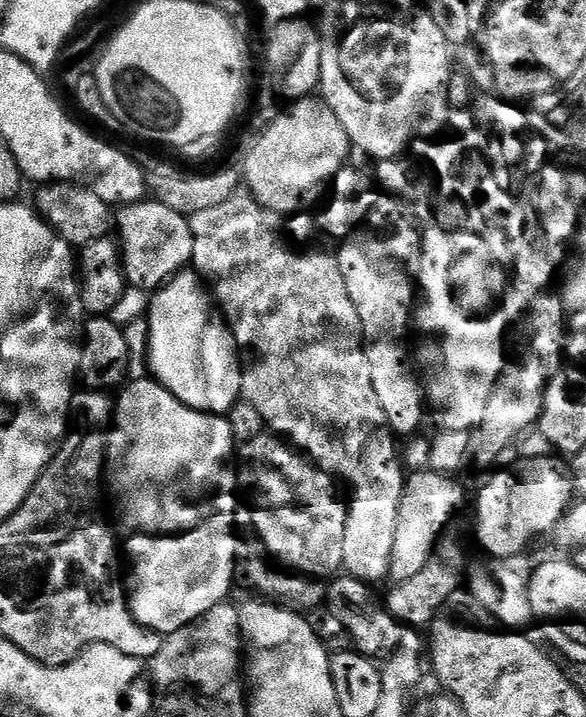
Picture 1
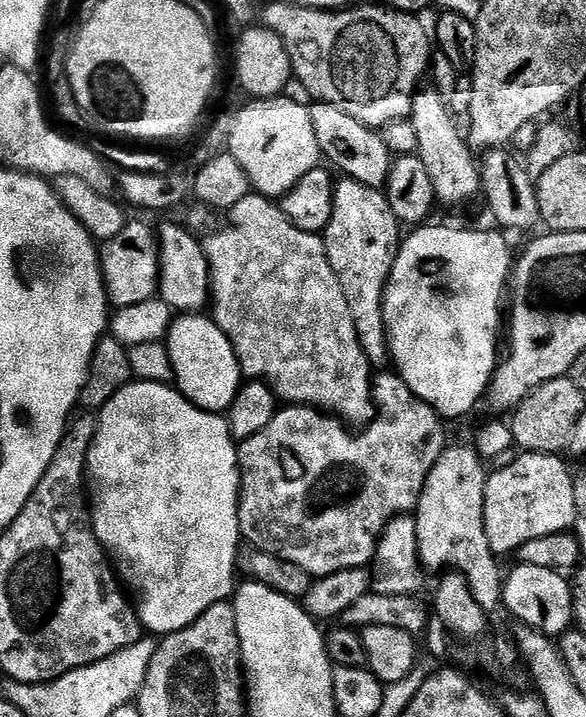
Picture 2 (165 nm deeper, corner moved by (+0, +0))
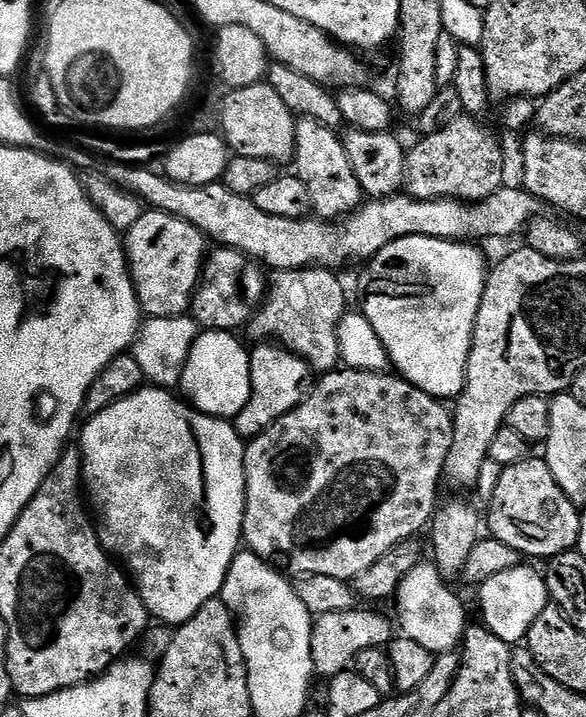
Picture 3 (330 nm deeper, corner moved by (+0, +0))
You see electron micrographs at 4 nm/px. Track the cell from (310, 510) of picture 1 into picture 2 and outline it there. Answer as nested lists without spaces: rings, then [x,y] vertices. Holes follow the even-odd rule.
[[[384,370],[373,379],[372,402],[376,406],[376,415],[371,424],[363,429],[360,437],[351,436],[349,425],[343,420],[325,414],[319,408],[307,406],[284,406],[277,411],[276,416],[266,426],[266,430],[258,430],[254,438],[243,441],[238,448],[240,461],[240,535],[249,545],[264,548],[272,552],[278,558],[286,562],[294,562],[294,566],[302,566],[314,578],[329,576],[338,570],[350,570],[362,568],[373,563],[376,555],[376,545],[380,543],[380,536],[388,527],[388,521],[401,514],[415,513],[416,504],[420,500],[422,490],[426,486],[426,478],[430,470],[438,462],[440,455],[444,453],[446,441],[444,441],[445,421],[422,398],[418,398],[406,386],[406,382],[395,371]]]

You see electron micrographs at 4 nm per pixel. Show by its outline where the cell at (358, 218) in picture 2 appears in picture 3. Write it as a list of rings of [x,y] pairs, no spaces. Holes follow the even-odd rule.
[[[309,116],[299,117],[296,122],[295,164],[294,175],[306,182],[306,190],[310,190],[312,206],[319,219],[335,222],[349,216],[365,199],[358,174],[354,174],[354,166],[350,166],[350,158],[337,129],[322,126],[322,122]]]

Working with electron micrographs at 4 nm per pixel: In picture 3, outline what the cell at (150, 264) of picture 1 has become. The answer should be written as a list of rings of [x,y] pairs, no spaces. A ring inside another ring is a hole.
[[[217,247],[207,257],[200,286],[192,297],[190,315],[201,329],[214,332],[235,333],[251,321],[255,311],[264,302],[266,295],[265,269],[253,262],[236,248]]]

